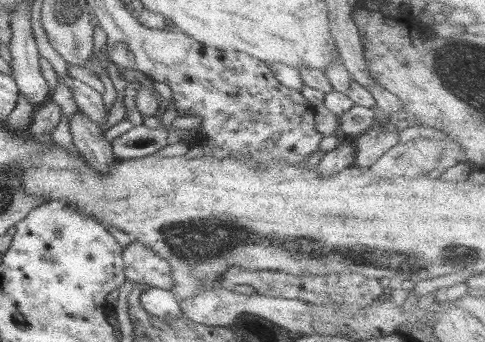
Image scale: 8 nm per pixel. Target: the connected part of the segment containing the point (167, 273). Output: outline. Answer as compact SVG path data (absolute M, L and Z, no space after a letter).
M132 241L123 250L123 259L125 277L135 285L147 283L167 291L174 287L173 269L169 262L146 245Z

